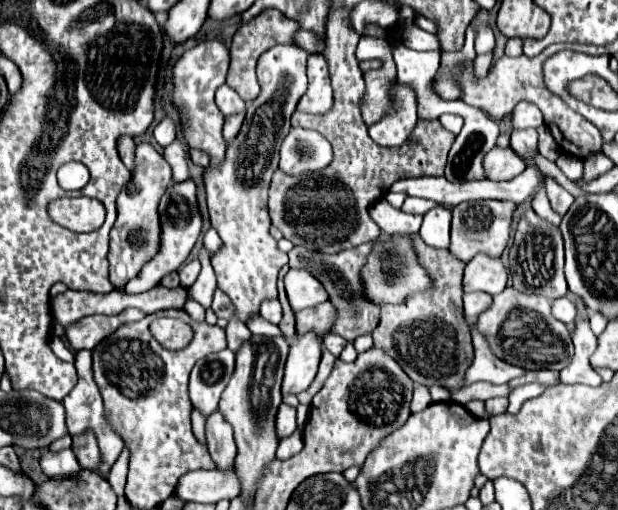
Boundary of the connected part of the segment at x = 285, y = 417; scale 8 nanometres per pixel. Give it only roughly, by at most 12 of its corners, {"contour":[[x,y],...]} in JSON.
{"contour":[[282,403],[276,417],[278,437],[298,429],[296,409]]}

